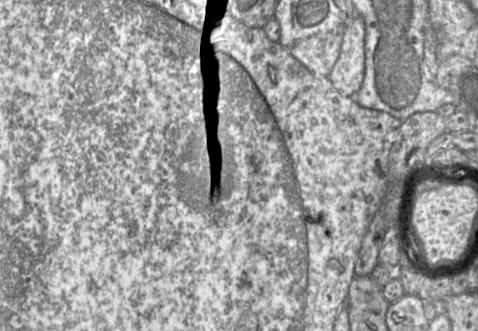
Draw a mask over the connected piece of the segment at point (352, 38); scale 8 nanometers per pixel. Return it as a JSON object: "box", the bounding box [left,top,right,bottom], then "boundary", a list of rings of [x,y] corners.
{"box":[327,16,365,97],"boundary":[[[345,16],[345,30],[339,57],[327,78],[341,94],[351,97],[365,76],[365,28],[359,18]]]}

